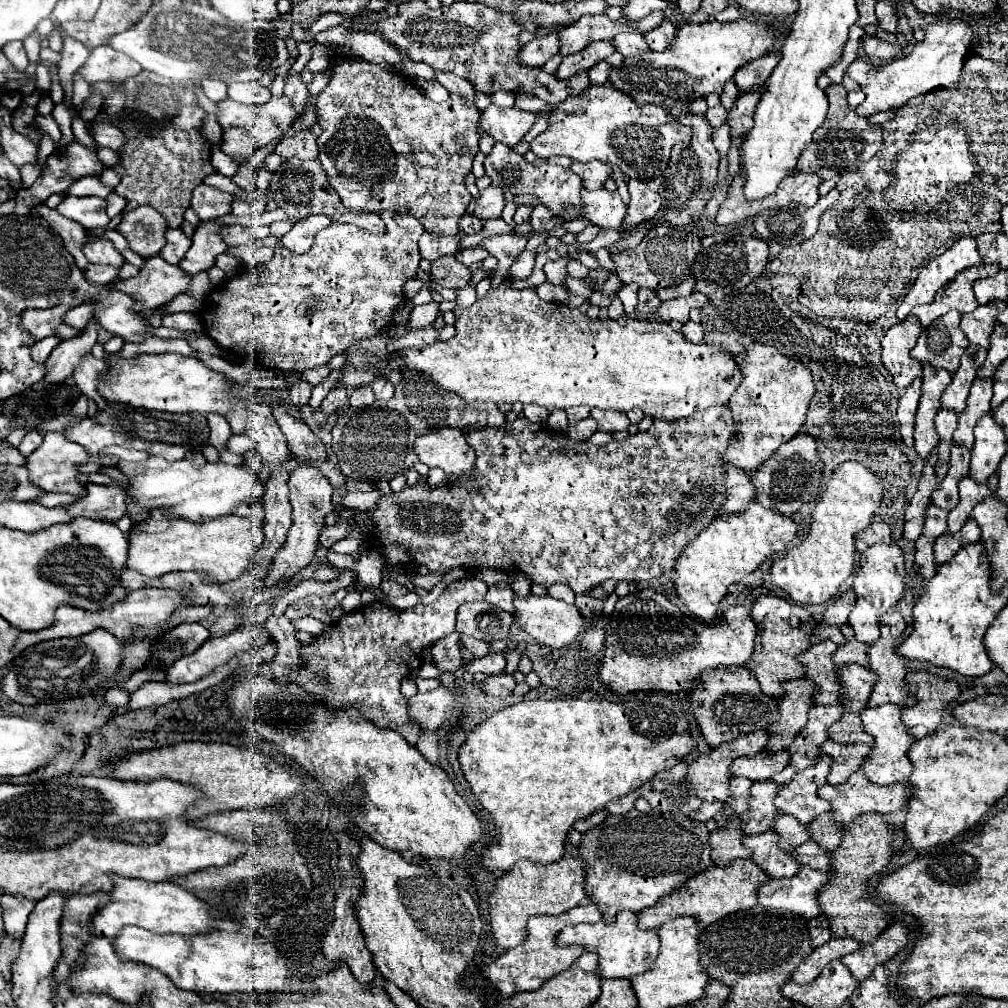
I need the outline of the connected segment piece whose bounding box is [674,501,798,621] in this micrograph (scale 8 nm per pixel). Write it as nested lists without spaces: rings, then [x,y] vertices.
[[[752,501],[742,513],[722,515],[690,545],[686,545],[686,549],[678,557],[678,577],[674,579],[676,595],[692,615],[704,621],[714,621],[718,615],[718,605],[728,593],[728,587],[756,571],[768,557],[784,551],[796,535],[798,527],[792,519],[764,509],[756,501]]]

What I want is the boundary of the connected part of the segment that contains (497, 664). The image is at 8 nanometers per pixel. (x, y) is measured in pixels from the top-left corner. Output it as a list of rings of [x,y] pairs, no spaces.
[[[490,653],[486,657],[474,657],[466,665],[468,673],[484,673],[484,675],[498,675],[506,667],[506,657],[502,653]]]

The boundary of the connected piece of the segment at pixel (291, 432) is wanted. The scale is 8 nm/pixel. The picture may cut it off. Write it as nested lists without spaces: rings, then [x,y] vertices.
[[[280,407],[272,409],[272,413],[274,413],[282,433],[288,439],[288,447],[292,449],[292,453],[296,457],[314,457],[314,459],[320,459],[320,461],[324,461],[328,457],[322,439],[318,435],[314,435],[304,421],[288,415]]]

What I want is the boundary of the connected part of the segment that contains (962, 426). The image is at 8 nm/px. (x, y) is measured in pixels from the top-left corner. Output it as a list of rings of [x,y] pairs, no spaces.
[[[974,379],[968,401],[966,401],[966,409],[958,415],[954,443],[972,447],[974,443],[972,429],[976,421],[982,417],[982,413],[990,411],[990,399],[992,399],[992,379]]]

